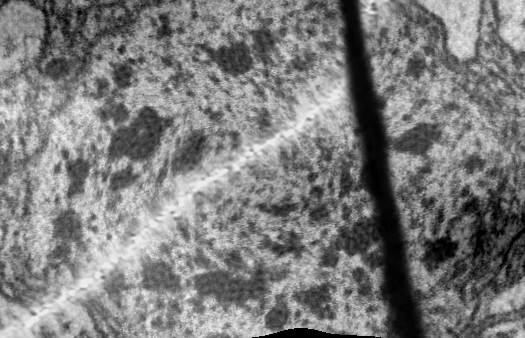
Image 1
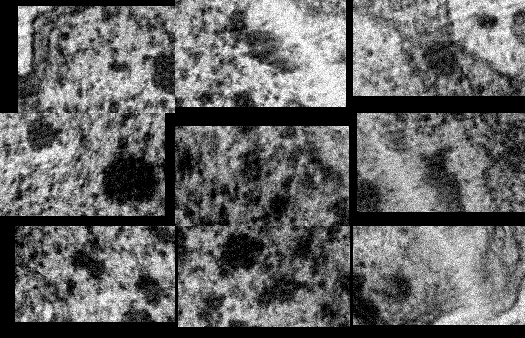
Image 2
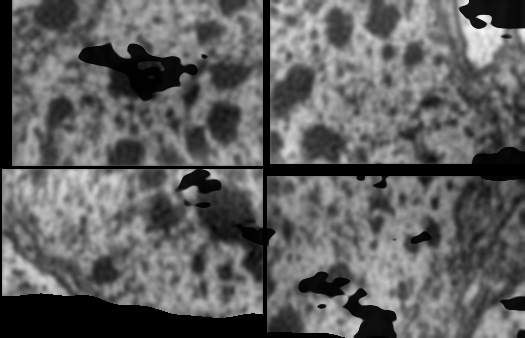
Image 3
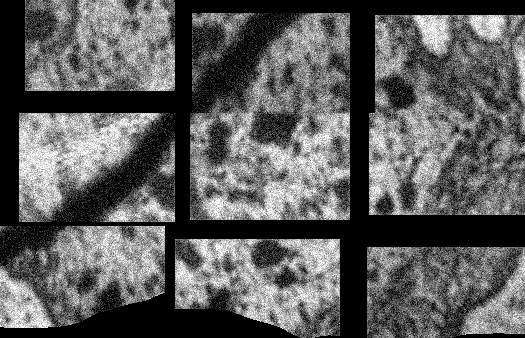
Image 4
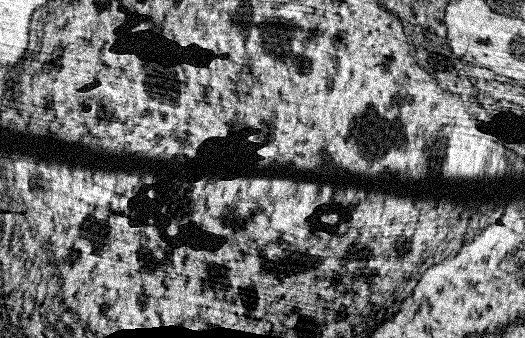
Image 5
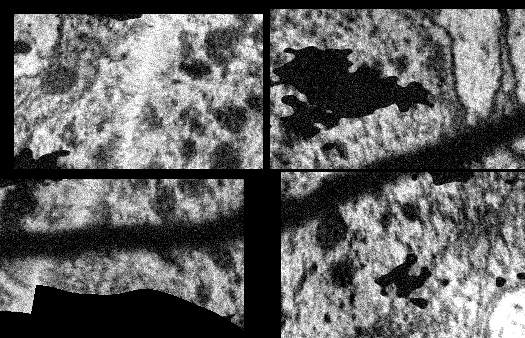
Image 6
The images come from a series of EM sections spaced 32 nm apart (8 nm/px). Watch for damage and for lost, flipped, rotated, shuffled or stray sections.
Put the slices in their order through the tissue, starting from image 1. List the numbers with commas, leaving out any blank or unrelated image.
1, 5, 2, 6, 4, 3

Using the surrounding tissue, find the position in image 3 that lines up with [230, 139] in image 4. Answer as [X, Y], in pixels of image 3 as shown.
[280, 150]

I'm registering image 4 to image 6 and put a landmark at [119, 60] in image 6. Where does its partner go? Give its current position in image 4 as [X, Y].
[96, 1]

